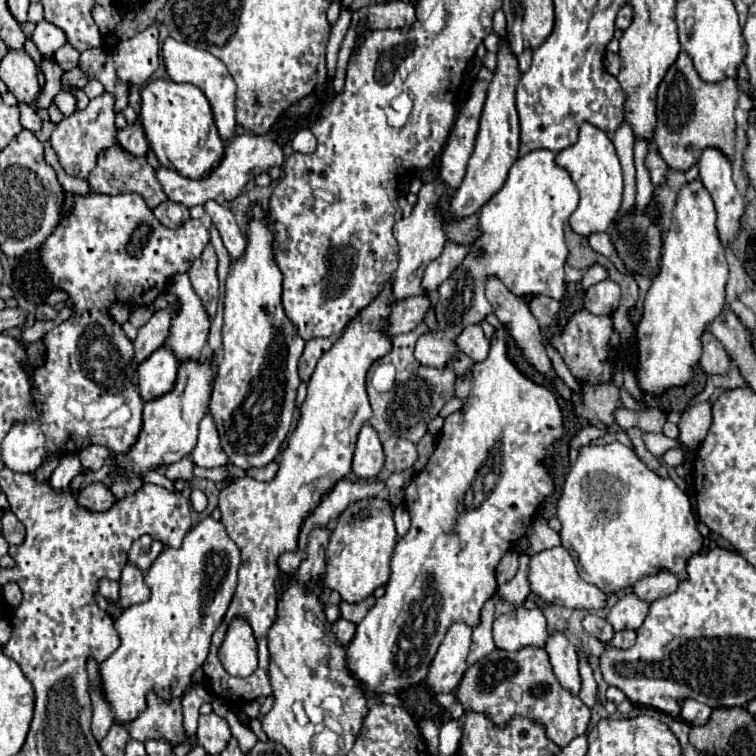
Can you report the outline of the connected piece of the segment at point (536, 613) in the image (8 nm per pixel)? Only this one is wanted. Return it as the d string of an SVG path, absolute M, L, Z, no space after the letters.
M515 608L507 614L501 614L493 622L493 640L501 650L521 650L525 646L543 648L549 638L547 620L539 608Z

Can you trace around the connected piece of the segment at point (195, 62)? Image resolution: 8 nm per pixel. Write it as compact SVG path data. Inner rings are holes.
M167 38L165 44L163 44L163 60L165 60L165 66L167 66L167 72L169 72L171 80L189 82L189 84L195 84L197 88L203 90L203 94L207 96L207 100L213 108L213 118L215 118L215 126L219 130L219 136L223 140L233 138L237 126L235 118L235 80L231 78L225 64L219 58L215 58L213 54L209 54L205 50L197 50L189 44L177 42L173 38Z

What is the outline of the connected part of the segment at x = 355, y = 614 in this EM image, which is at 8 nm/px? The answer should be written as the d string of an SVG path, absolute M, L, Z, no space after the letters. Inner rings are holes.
M375 596L365 598L365 600L363 600L363 602L359 602L359 604L341 602L341 614L343 614L343 618L347 618L347 620L351 620L351 622L359 624L359 622L365 618L365 614L367 614L373 606L375 606Z

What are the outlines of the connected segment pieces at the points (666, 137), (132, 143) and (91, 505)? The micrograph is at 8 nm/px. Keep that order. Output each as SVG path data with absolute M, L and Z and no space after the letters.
M681 50L677 62L667 70L657 92L657 130L653 146L659 156L675 170L689 170L703 148L715 146L729 158L735 152L735 104L739 90L735 78L723 78L723 82L703 82L695 74L695 66L687 52Z
M137 122L135 126L125 126L123 130L119 130L117 144L125 152L129 152L131 156L145 156L145 152L147 152L147 140L145 140L145 134L141 130L141 124Z
M101 482L89 484L87 488L79 490L77 498L79 498L79 506L83 506L85 510L91 510L91 512L109 510L117 502L117 498L111 494L111 490Z

